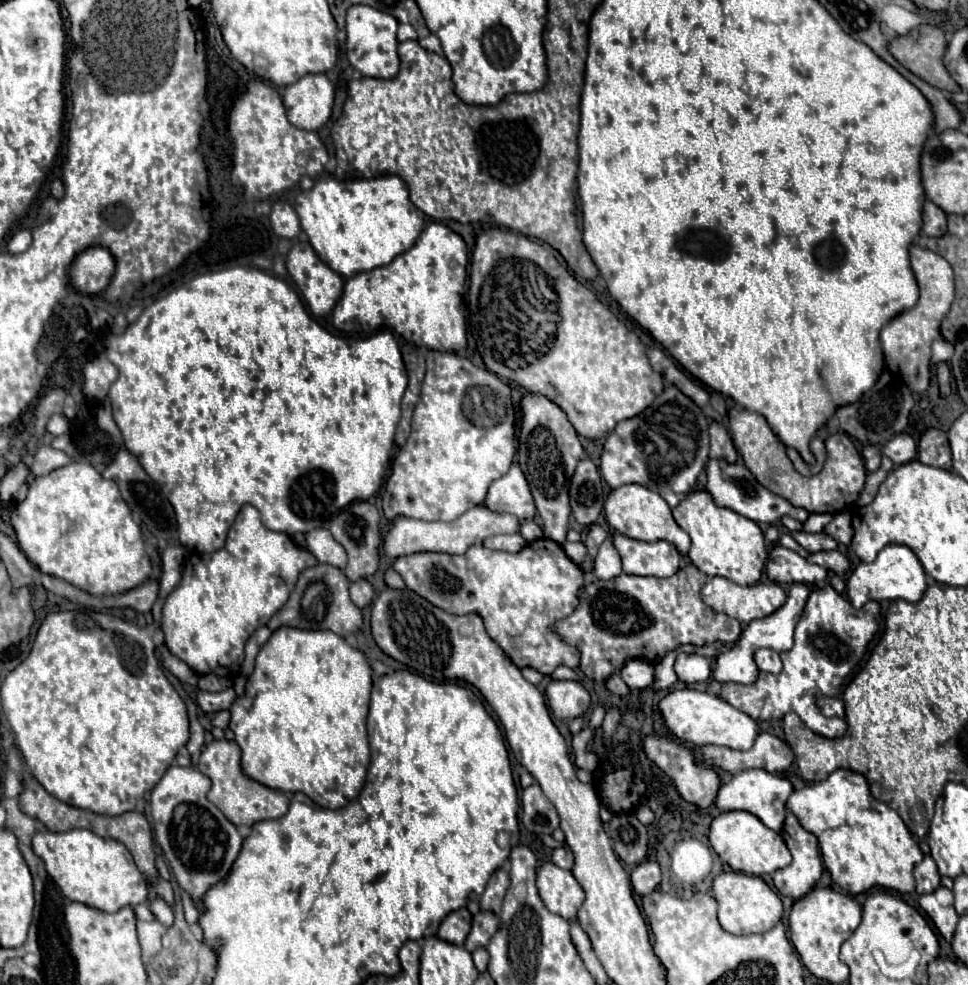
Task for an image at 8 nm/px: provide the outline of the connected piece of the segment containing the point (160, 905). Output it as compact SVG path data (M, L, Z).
M155 898L155 900L151 900L149 908L151 908L151 912L155 914L155 918L157 918L165 928L173 926L173 910L171 910L169 904L165 904L163 898Z

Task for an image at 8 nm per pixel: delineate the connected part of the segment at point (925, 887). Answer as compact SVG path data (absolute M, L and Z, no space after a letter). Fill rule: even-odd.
M927 854L921 864L915 866L915 882L917 882L917 894L931 894L941 886L941 876L937 872L935 860Z

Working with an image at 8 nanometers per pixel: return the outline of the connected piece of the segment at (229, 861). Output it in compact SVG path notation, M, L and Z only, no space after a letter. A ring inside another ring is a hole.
M171 764L149 796L155 840L161 846L177 884L191 896L199 914L205 912L205 892L229 876L243 844L237 828L207 800L209 788L211 780L193 766L183 768Z

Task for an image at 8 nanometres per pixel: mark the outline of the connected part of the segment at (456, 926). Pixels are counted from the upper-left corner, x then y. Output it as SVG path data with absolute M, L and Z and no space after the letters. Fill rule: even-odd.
M461 908L461 910L455 910L451 912L439 926L439 932L437 936L445 942L451 942L451 944L457 944L457 946L463 946L467 934L471 930L471 914L467 908Z

